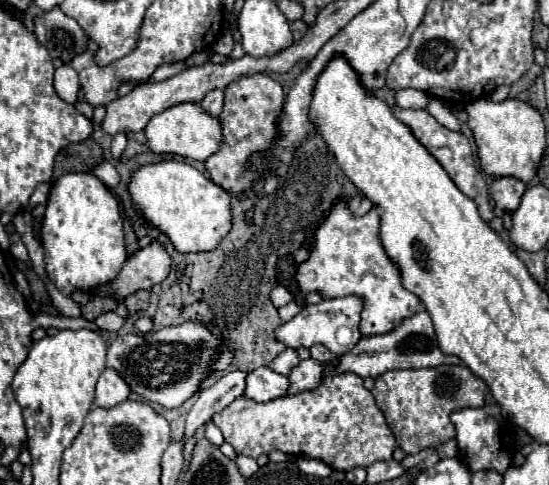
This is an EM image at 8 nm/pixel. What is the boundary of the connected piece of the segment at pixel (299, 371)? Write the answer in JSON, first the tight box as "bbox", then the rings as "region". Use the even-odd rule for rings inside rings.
{"bbox":[287,359,339,395],"region":[[[303,359],[297,367],[291,369],[289,373],[289,389],[287,393],[291,395],[297,395],[301,391],[309,391],[309,389],[315,389],[319,387],[319,383],[323,381],[325,377],[325,369],[329,367],[337,367],[339,365],[339,359],[333,359],[333,361],[327,361],[327,363],[321,363],[321,361],[315,361],[315,359]]]}

